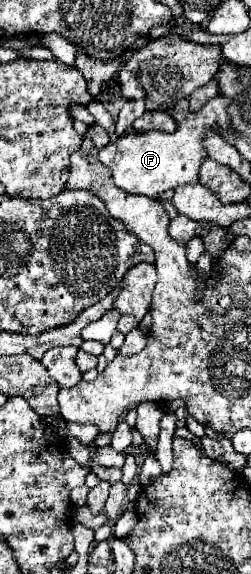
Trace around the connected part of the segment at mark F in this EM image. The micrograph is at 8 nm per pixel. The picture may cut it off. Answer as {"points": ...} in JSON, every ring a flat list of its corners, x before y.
{"points":[[226,96,212,98,200,112,190,112,184,122,178,124,176,132,144,132,144,134,126,134,116,142,110,142,100,150,100,162,112,170,114,182,128,194,142,194,148,198,158,198,164,190,174,190,184,184,198,182,200,164,208,158,204,148,206,130,214,130,216,126,228,128,230,118,226,114,230,100]]}

